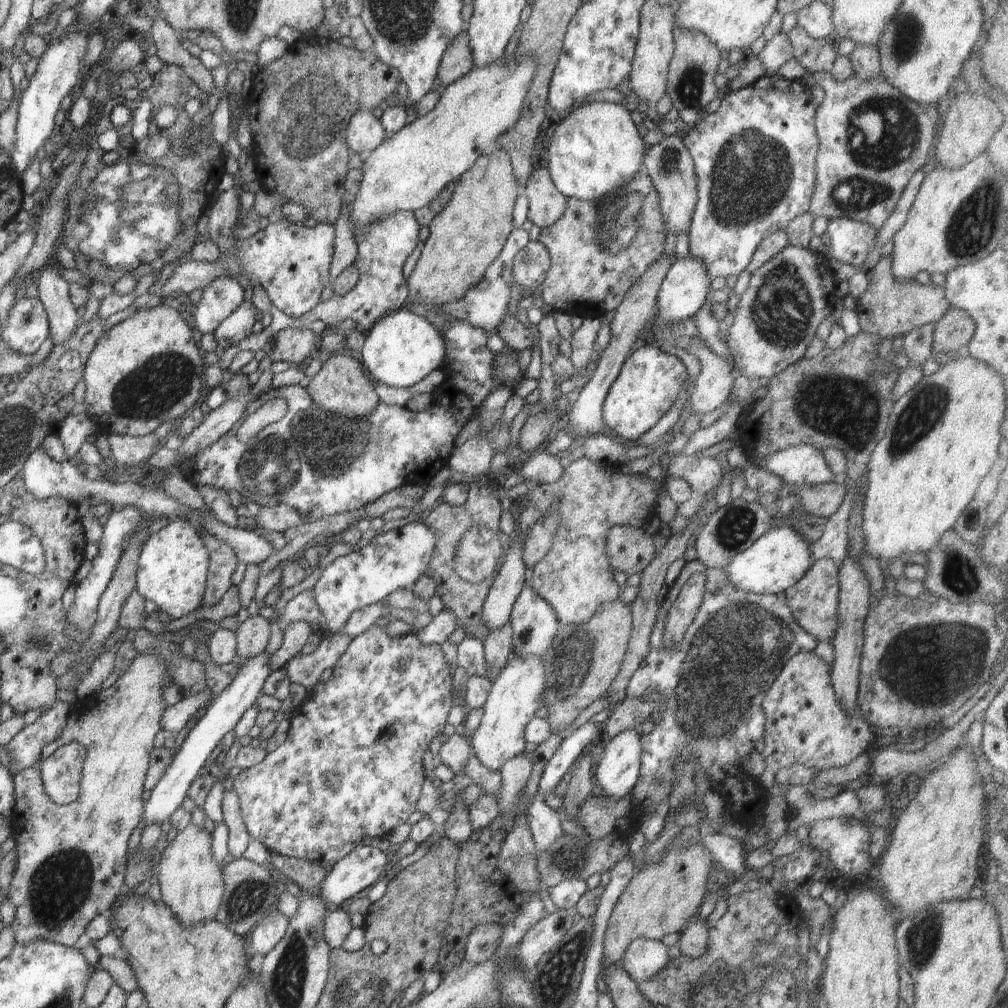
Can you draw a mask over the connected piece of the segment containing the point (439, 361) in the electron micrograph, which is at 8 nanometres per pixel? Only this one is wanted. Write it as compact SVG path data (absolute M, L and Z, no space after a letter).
M408 306L382 316L365 335L366 342L361 352L364 366L368 368L374 381L384 386L406 390L418 384L432 371L443 368L446 348L442 330L422 316L413 314Z

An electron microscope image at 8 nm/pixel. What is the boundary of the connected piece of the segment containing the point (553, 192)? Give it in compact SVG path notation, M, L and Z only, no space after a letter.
M546 168L533 170L521 190L528 198L527 220L540 229L552 226L564 215L567 198L554 186Z

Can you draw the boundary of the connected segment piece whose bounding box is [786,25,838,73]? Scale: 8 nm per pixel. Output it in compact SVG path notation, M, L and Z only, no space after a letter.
M798 25L794 26L786 36L792 44L794 59L802 64L806 71L831 73L838 56L831 42L810 38L808 32Z

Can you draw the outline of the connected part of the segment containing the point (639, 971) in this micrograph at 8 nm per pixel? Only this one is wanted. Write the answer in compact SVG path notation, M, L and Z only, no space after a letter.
M636 938L624 952L622 970L637 984L650 982L671 961L670 950L662 941Z

